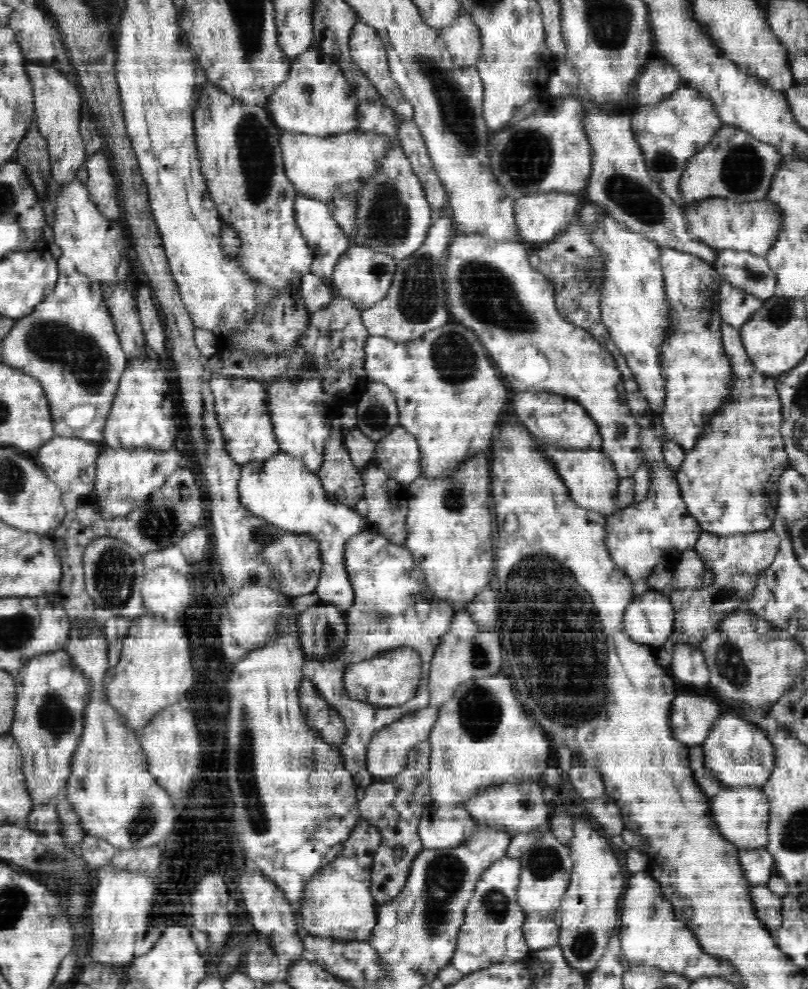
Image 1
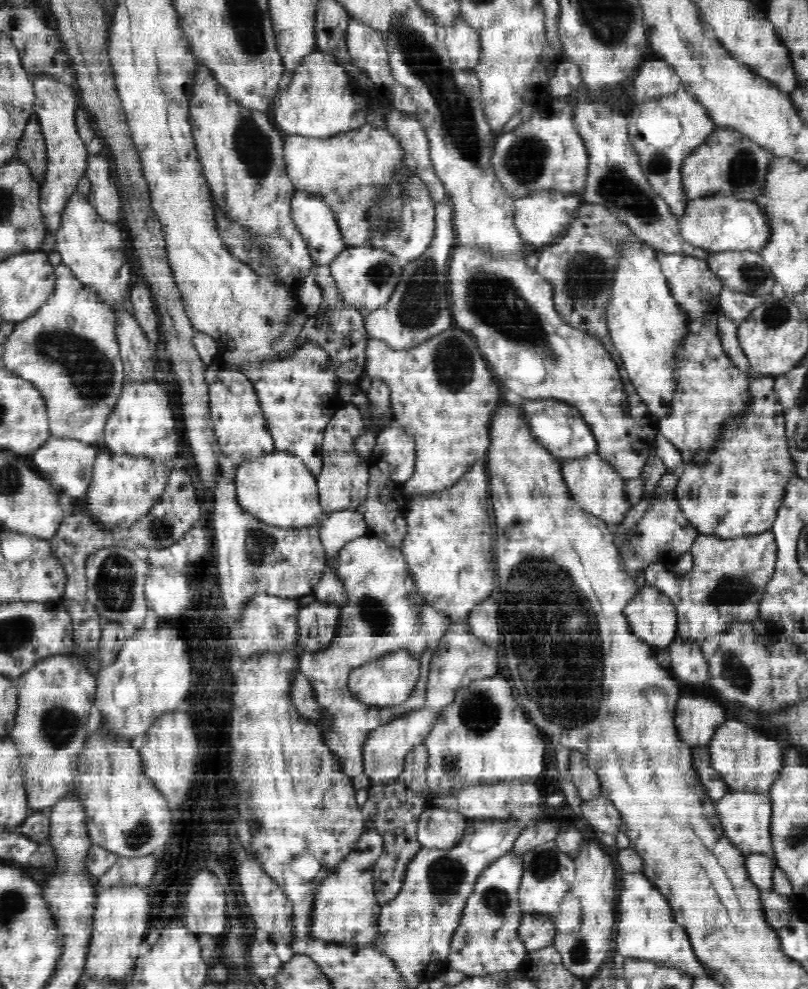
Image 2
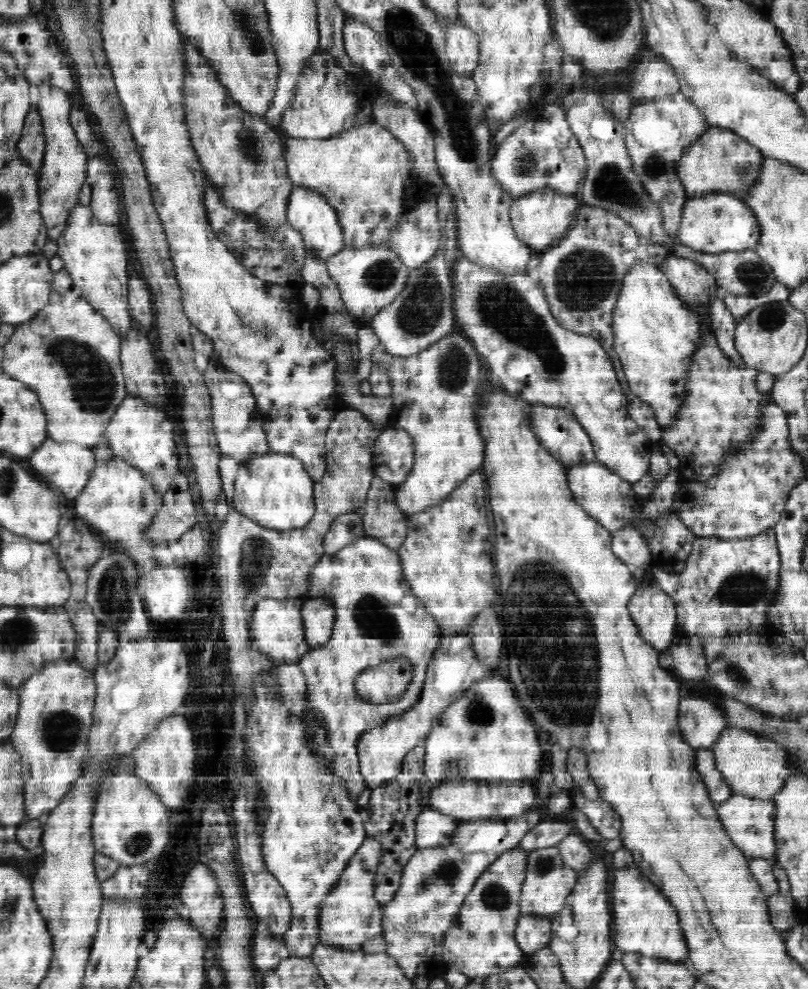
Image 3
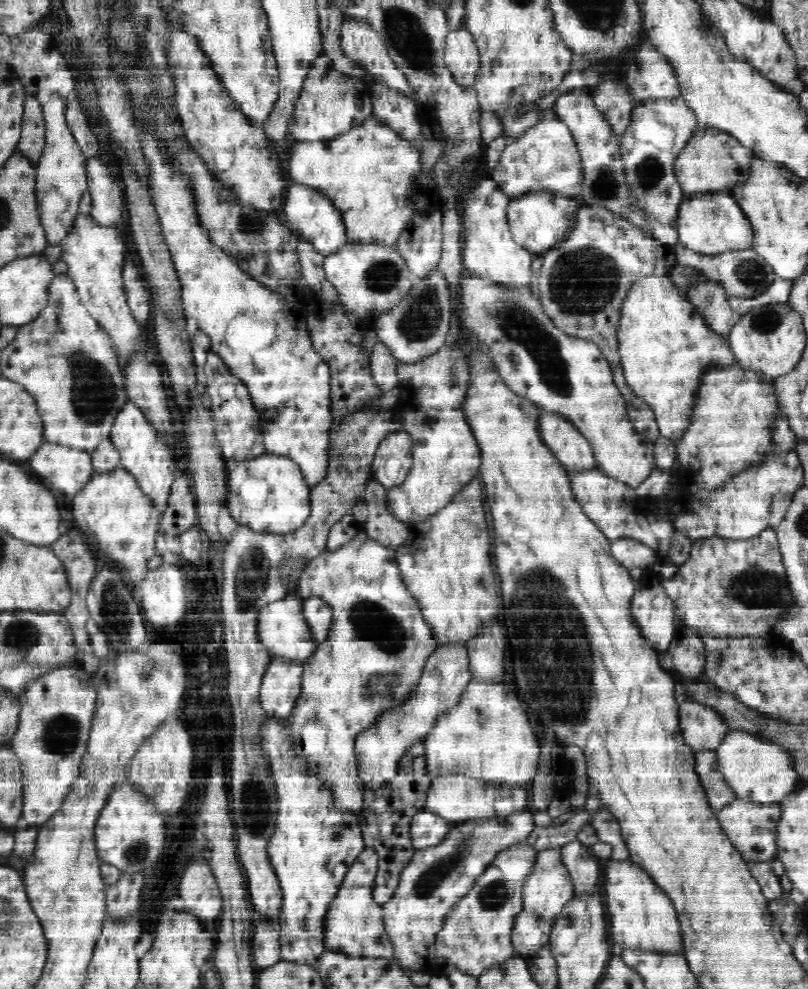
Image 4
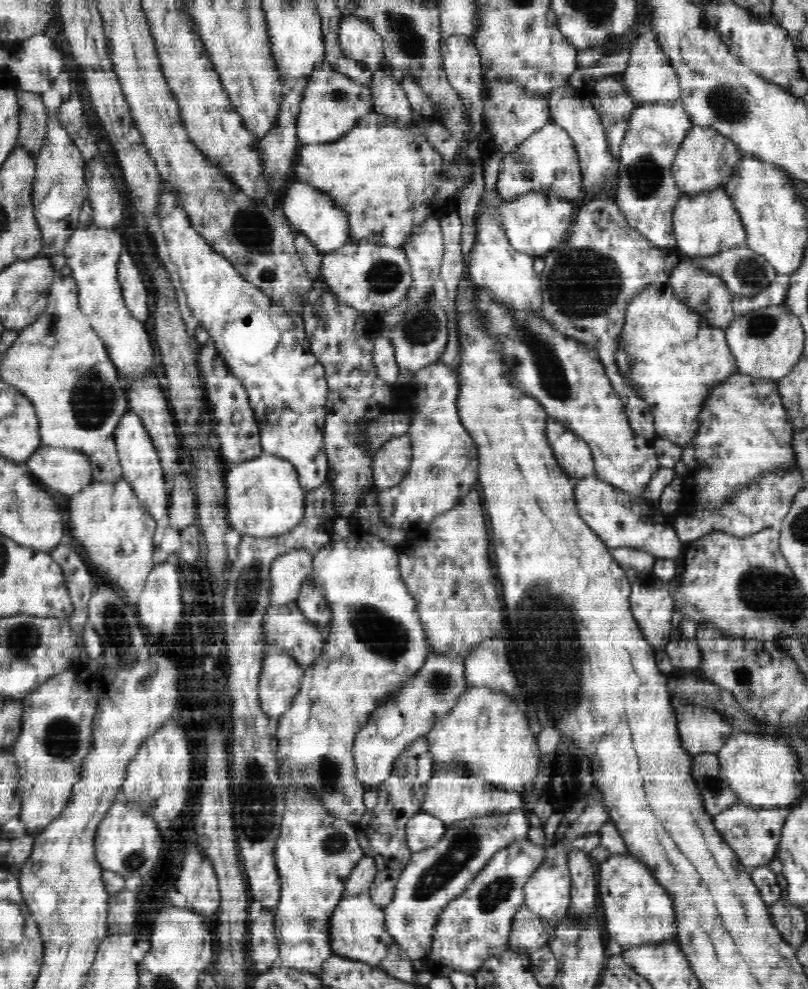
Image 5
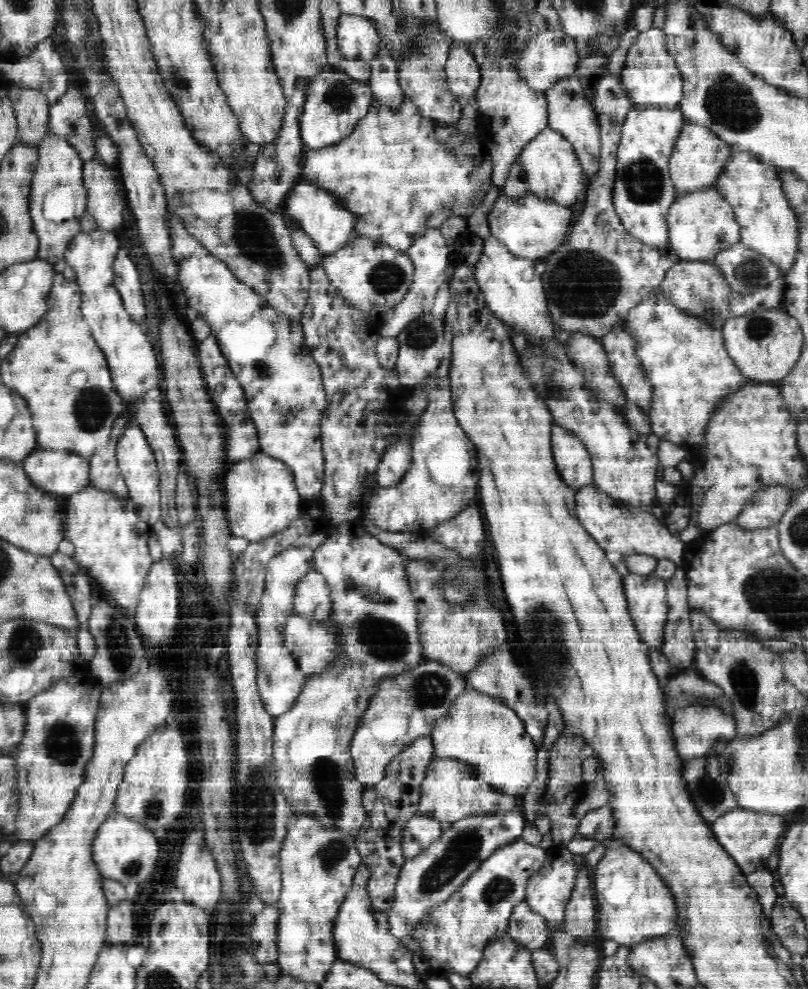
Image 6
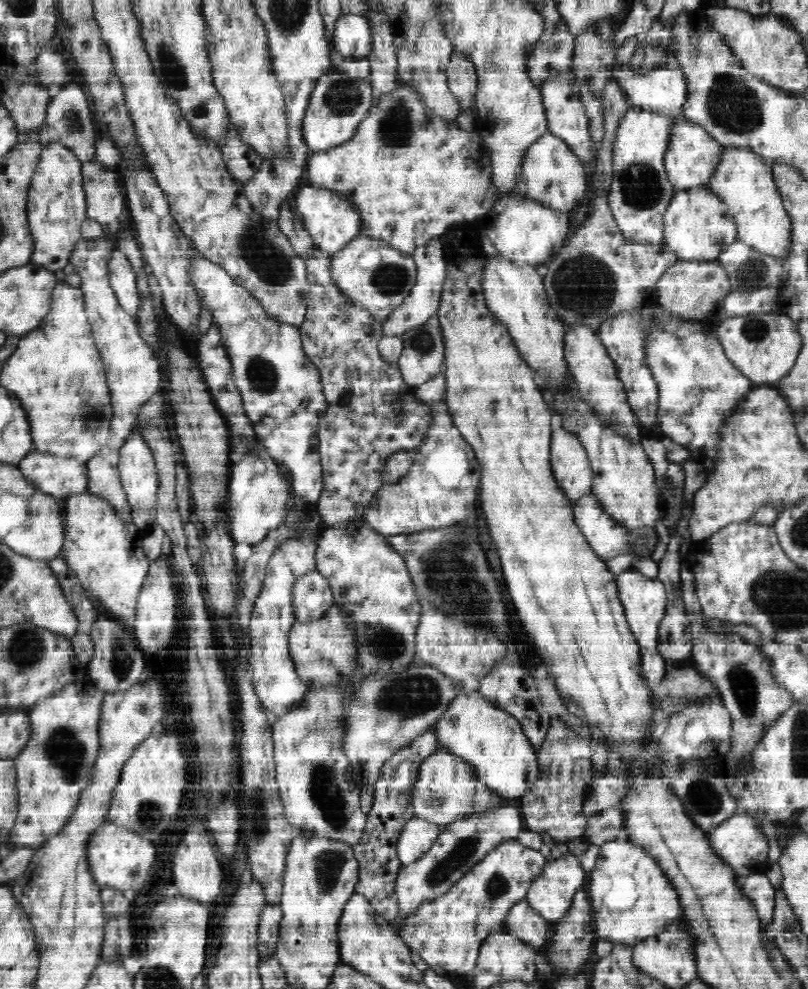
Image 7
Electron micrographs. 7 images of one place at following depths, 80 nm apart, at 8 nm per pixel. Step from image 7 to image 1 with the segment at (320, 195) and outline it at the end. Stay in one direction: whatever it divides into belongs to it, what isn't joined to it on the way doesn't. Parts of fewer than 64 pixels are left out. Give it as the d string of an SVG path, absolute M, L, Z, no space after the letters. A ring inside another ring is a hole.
M297 195L295 198L295 221L302 233L302 237L306 239L306 243L308 243L314 255L310 273L320 277L326 283L332 282L338 260L351 247L350 238L341 229L341 225L338 224L326 204L306 195Z

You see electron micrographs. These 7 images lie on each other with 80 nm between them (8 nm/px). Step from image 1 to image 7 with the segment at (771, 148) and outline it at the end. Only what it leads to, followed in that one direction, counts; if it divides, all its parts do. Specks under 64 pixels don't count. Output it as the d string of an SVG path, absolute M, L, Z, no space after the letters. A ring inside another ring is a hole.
M681 119L674 127L670 146L665 156L665 171L676 192L707 187L709 180L715 175L726 149L704 127Z

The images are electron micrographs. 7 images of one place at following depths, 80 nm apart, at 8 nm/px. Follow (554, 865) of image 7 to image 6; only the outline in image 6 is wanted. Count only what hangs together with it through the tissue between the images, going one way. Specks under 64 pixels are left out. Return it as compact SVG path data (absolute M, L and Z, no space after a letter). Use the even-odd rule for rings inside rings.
M555 845L548 850L545 864L527 882L525 901L540 918L544 918L550 934L565 927L565 908L574 888L576 873L573 855L565 845Z

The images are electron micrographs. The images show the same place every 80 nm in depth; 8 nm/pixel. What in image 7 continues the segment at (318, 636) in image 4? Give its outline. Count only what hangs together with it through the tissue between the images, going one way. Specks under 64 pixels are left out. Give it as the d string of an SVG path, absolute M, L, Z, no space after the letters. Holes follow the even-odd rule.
M318 570L302 575L293 586L293 607L296 619L315 621L333 608L328 579Z

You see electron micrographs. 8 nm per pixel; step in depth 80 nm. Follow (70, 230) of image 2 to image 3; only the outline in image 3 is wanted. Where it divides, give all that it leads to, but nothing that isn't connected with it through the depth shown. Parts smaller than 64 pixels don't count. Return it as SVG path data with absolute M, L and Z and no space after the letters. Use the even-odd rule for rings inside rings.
M76 200L74 208L70 208L70 214L66 216L66 228L56 241L57 255L62 257L64 267L71 274L73 281L81 287L94 309L106 314L114 329L122 335L132 322L128 300L130 272L126 267L128 254L122 230L115 225L100 224L94 217L92 207L84 206Z

